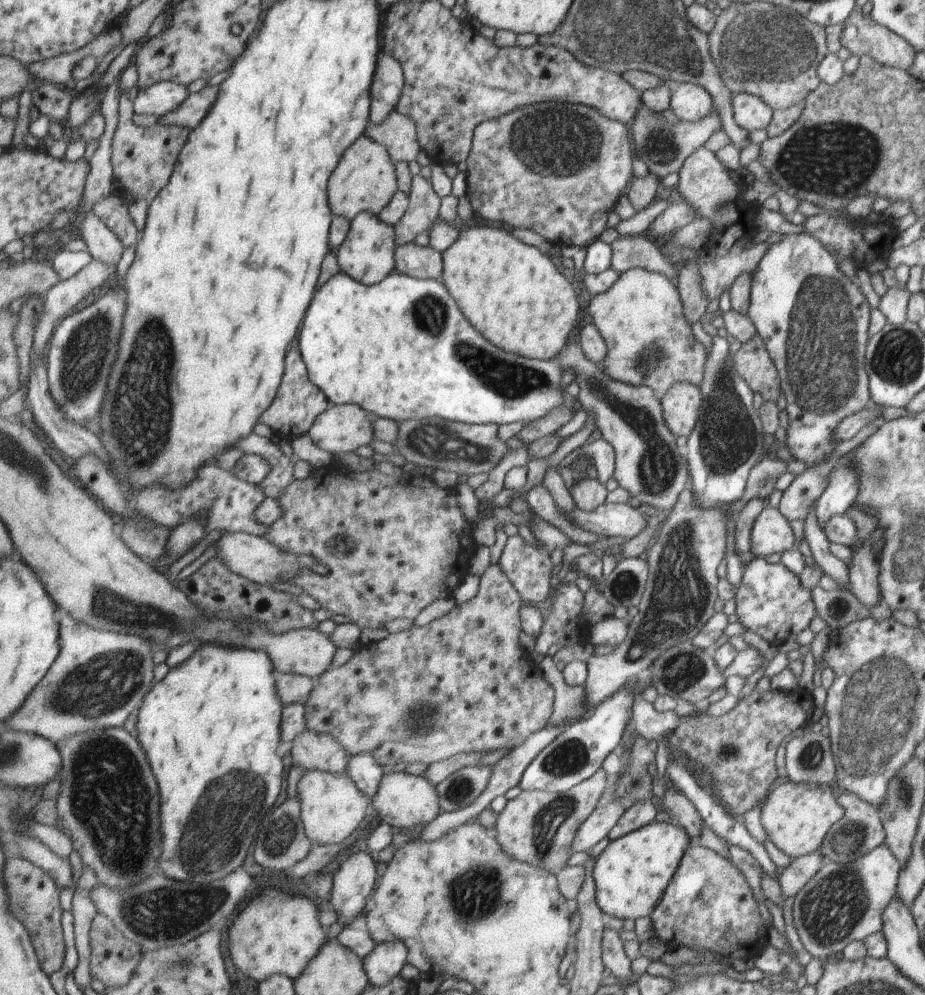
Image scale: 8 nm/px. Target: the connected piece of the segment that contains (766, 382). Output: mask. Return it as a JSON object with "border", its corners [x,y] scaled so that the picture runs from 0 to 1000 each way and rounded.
{"border":[[[816,336],[792,356],[795,372],[825,403],[838,405],[844,394],[844,379],[824,340]]]}

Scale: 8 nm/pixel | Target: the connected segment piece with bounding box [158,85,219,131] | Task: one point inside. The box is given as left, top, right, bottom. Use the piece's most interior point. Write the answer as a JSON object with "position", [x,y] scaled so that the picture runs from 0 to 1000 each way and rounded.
{"position":[205,115]}

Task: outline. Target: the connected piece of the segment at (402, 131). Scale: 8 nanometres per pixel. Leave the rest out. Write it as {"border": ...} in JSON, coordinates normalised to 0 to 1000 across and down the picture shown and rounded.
{"border":[[[429,111],[423,112],[413,124],[401,125],[395,137],[401,137],[401,141],[405,143],[413,143],[419,149],[427,165],[449,161],[456,151],[452,138],[452,126],[444,118]]]}

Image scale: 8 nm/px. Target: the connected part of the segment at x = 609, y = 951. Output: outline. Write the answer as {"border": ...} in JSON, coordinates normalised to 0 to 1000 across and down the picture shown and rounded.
{"border":[[[655,932],[651,935],[651,968],[654,973],[658,973],[659,979],[669,983],[677,983],[683,979],[681,976],[682,966],[674,956],[672,945],[669,944],[668,938]]]}

